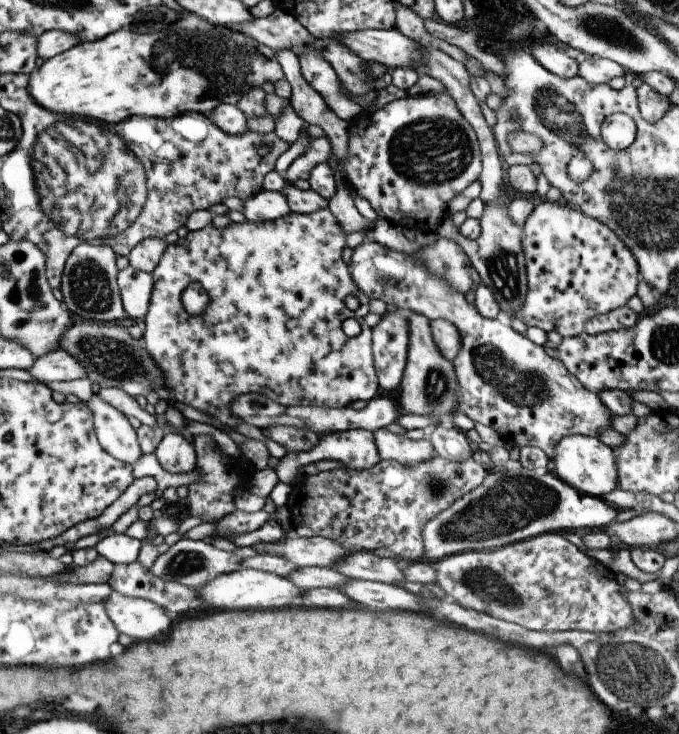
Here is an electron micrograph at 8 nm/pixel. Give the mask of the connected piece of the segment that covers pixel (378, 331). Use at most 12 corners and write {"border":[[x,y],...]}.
{"border":[[394,310],[372,327],[380,388],[399,388],[410,336],[407,312]]}

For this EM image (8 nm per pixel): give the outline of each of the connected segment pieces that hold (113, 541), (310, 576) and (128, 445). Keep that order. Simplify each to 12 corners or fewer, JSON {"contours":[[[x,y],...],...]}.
{"contours":[[[126,532],[106,536],[95,545],[114,565],[138,561],[143,541]],[[300,567],[285,577],[304,591],[337,589],[350,580],[338,570]],[[98,393],[87,402],[102,448],[134,466],[144,456],[136,430]]]}

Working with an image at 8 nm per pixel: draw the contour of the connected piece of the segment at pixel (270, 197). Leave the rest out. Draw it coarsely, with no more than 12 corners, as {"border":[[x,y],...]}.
{"border":[[260,190],[243,200],[246,220],[270,222],[290,214],[280,191]]}

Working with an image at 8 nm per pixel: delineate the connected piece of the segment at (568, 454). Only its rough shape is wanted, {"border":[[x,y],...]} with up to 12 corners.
{"border":[[598,437],[556,446],[553,473],[602,499],[618,488],[614,452]]}

